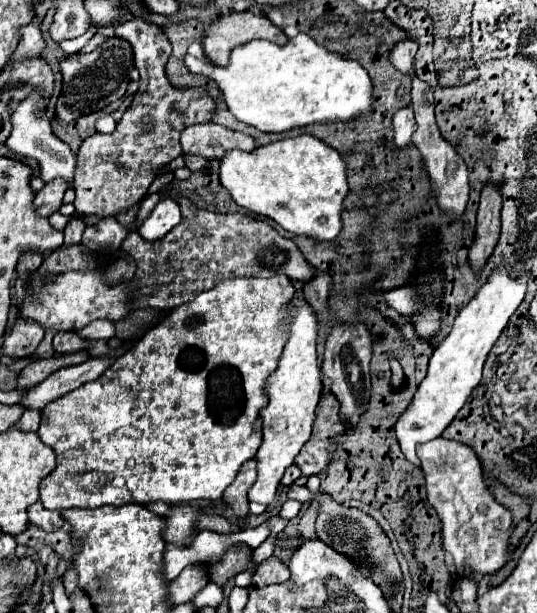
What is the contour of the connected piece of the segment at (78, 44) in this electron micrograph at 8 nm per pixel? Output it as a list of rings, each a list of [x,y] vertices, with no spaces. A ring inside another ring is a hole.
[[[89,28],[83,36],[79,36],[79,38],[73,38],[73,40],[65,40],[65,42],[61,42],[61,48],[67,52],[67,54],[77,54],[93,36],[95,36],[95,28]]]

